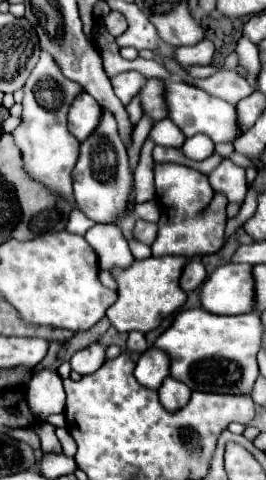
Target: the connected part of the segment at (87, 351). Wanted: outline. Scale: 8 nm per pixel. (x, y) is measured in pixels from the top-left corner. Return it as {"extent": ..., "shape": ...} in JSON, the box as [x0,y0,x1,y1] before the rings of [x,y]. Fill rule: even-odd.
{"extent":[70,344,104,376],"shape":[[[92,344],[80,352],[76,352],[70,360],[70,366],[74,372],[80,372],[82,376],[88,376],[92,372],[96,372],[102,364],[104,364],[104,346],[100,344]]]}

